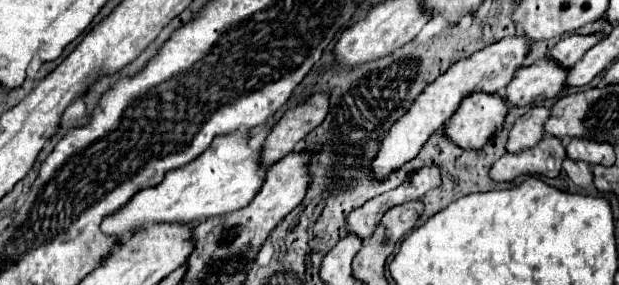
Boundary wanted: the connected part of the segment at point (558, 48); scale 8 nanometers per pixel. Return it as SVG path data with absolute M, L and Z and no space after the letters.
M573 33L573 35L567 35L565 39L561 39L549 51L549 57L559 61L563 67L573 67L585 55L585 51L589 51L601 39L603 39L603 33L593 33L593 35L577 35L577 33Z

